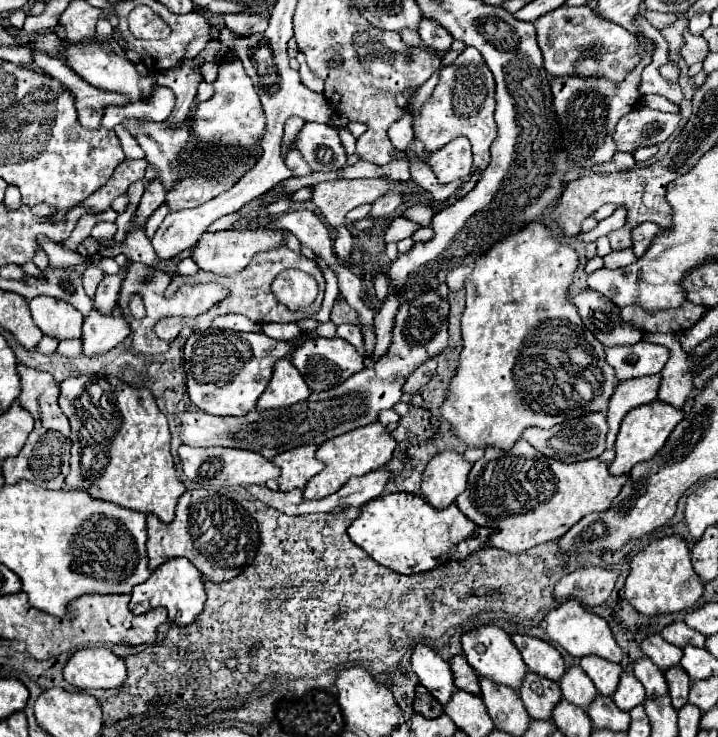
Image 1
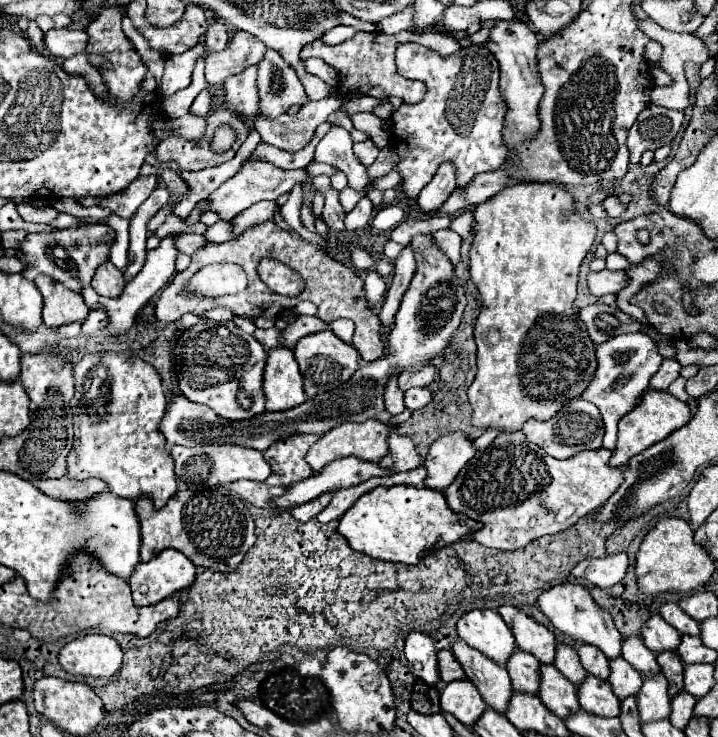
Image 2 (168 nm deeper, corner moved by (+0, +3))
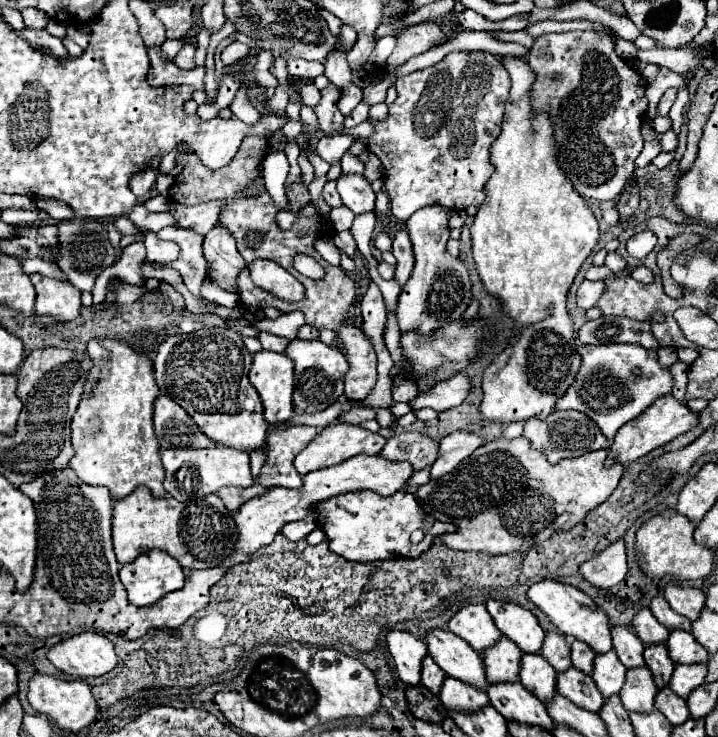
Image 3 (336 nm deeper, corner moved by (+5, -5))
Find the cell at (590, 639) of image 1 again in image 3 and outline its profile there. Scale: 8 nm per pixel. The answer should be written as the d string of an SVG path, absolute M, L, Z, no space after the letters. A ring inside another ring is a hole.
M541 580L527 590L527 596L537 604L539 610L543 610L549 616L549 620L563 634L569 634L569 636L575 636L581 642L587 642L597 654L609 652L609 648L611 648L611 628L609 628L607 614L585 592L581 592L575 586L561 584L557 580Z

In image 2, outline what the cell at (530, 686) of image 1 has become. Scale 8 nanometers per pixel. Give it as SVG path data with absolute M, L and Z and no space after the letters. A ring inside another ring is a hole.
M516 650L514 656L510 656L506 670L510 674L514 692L538 696L538 692L540 692L540 662L534 656L530 656L528 652Z

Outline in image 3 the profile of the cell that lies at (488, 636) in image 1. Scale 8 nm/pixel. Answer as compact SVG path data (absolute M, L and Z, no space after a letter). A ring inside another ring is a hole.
M483 604L463 606L455 616L447 622L447 628L471 644L473 650L483 652L493 640L501 638L499 628L493 624L487 608Z

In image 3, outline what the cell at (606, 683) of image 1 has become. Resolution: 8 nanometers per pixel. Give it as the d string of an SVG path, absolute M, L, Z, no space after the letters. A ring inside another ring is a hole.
M575 640L573 646L571 646L571 660L573 660L573 666L585 674L591 674L593 672L593 658L595 658L595 652L581 640Z

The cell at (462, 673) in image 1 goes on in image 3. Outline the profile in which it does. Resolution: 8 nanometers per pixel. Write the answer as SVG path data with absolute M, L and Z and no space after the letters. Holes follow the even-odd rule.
M425 656L423 658L423 684L431 690L431 692L441 692L441 686L443 686L443 680L445 680L445 672L433 662L431 656Z

